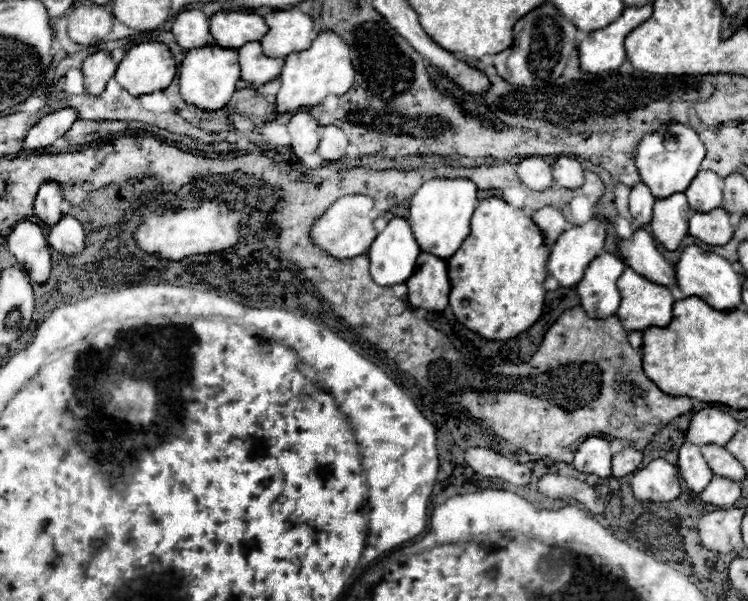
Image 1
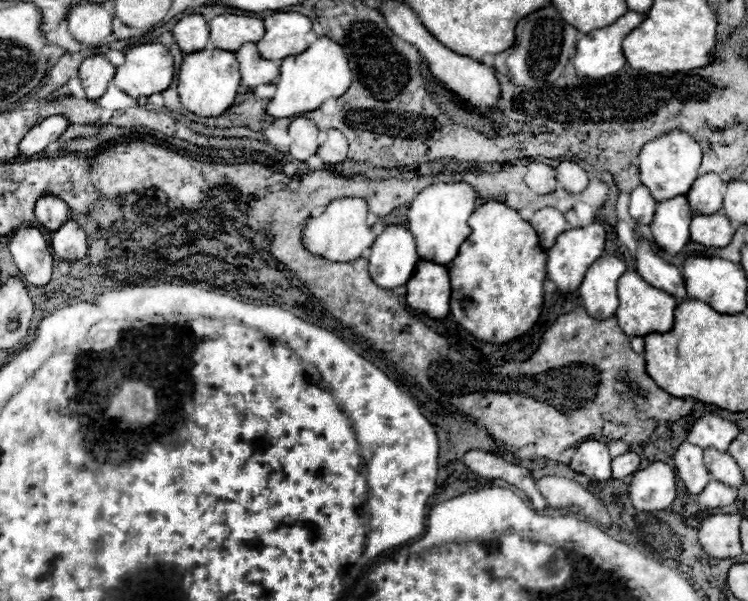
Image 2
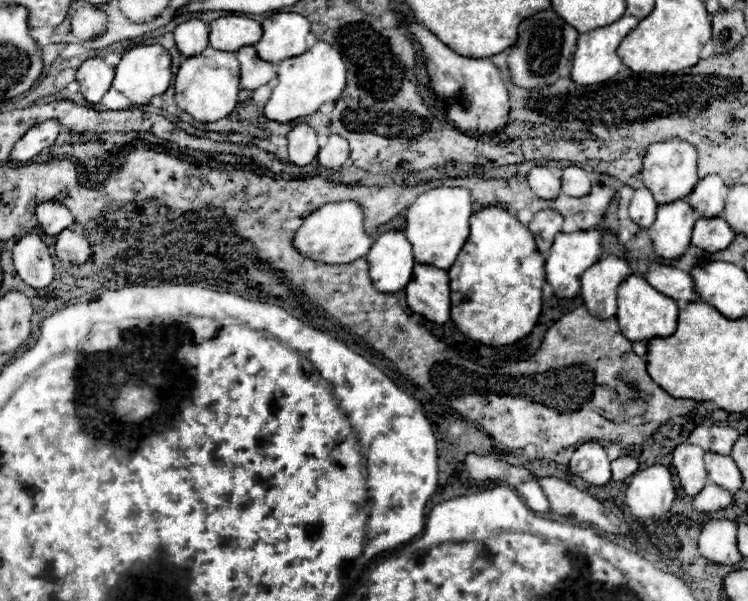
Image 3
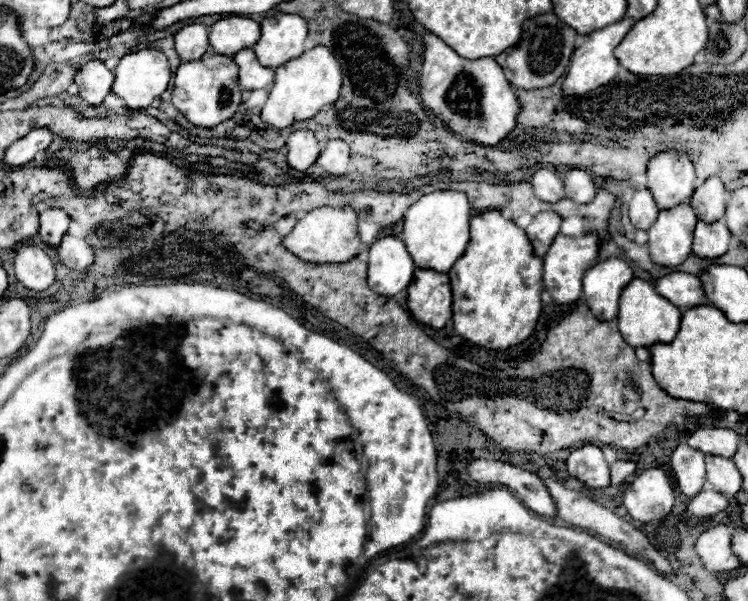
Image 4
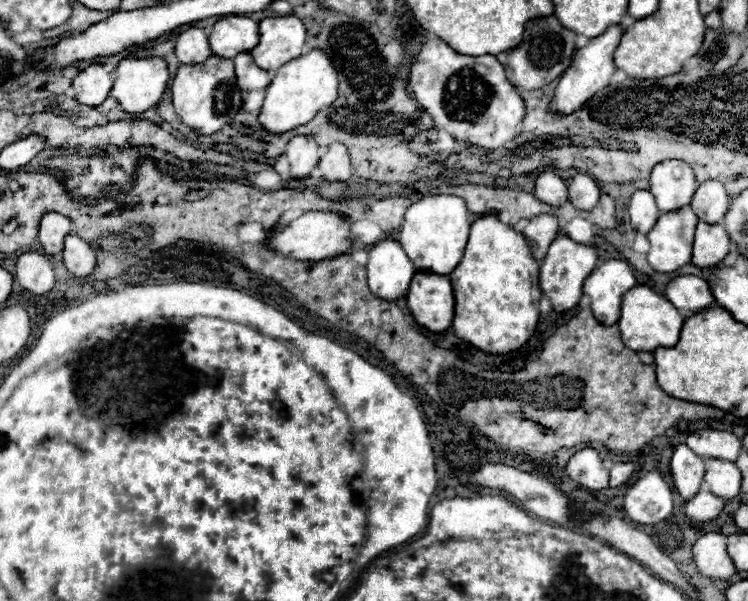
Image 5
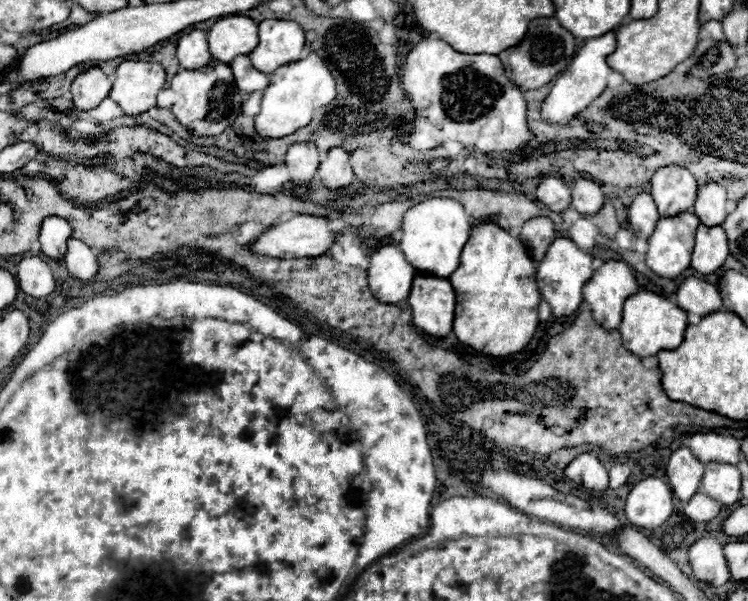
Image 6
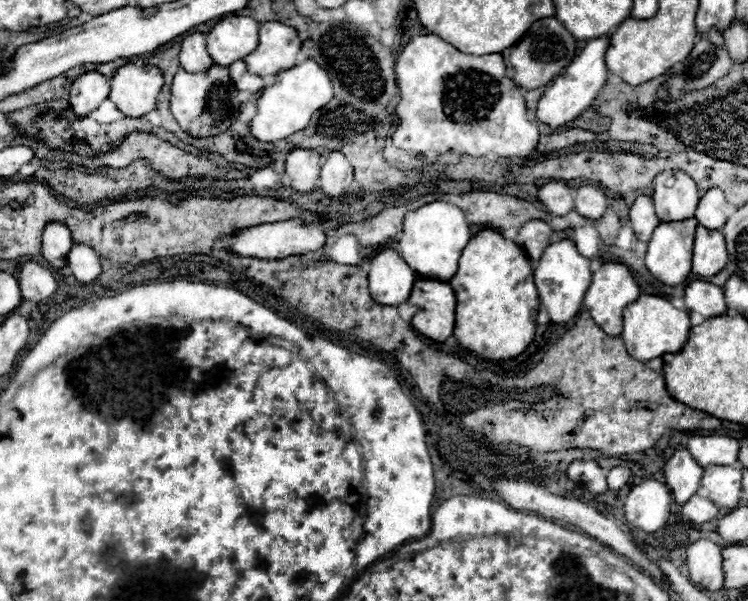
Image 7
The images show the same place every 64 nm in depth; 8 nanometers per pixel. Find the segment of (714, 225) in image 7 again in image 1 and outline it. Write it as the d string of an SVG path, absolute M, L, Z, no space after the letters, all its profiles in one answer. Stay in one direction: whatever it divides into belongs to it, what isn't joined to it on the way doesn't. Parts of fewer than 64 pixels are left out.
M700 170L684 194L692 210L710 212L712 208L722 206L722 190L724 180L720 176L716 176L712 170Z

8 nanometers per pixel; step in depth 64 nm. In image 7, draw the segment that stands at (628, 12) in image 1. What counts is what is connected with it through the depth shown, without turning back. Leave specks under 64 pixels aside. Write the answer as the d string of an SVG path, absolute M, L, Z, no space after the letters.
M608 36L588 40L588 44L580 52L580 56L576 56L570 62L566 72L552 80L552 84L546 88L546 92L542 94L542 98L536 104L536 118L542 124L548 124L550 128L566 126L566 124L574 122L592 104L598 90L606 84L606 76L608 76L608 68L604 62L606 48L608 48Z

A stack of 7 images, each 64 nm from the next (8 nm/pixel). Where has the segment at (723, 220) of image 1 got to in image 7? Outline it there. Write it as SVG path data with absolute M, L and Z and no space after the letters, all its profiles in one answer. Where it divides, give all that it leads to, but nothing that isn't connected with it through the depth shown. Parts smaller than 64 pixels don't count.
M704 226L696 228L694 234L694 256L692 272L700 276L716 276L728 264L728 252L724 236L716 230L706 230Z

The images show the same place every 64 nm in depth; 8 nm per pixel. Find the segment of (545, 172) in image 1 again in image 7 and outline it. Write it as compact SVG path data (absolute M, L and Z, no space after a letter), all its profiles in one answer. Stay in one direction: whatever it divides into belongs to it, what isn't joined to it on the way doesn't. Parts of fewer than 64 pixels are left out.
M560 182L544 184L538 190L538 198L554 216L566 216L574 210L574 190Z

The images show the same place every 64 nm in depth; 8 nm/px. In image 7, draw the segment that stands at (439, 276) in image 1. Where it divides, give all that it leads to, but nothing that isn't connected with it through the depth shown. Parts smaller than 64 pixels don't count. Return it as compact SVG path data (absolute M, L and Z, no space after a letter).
M416 280L408 304L416 306L412 328L434 340L444 342L452 336L456 320L456 294L448 282Z

